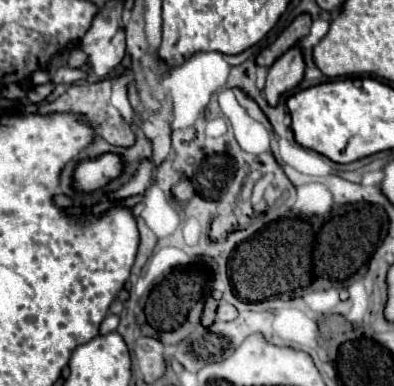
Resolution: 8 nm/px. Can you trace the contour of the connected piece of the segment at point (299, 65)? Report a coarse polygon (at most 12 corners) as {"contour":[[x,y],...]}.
{"contour":[[300,48],[282,54],[268,70],[264,98],[278,106],[304,76]]}

